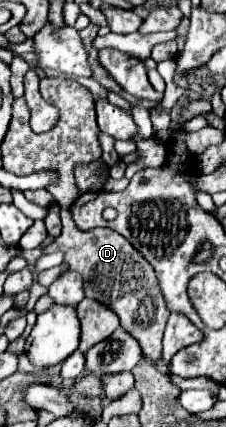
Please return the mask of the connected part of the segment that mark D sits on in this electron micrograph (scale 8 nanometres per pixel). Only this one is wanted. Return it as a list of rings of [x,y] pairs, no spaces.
[[[60,209],[60,219],[62,219],[62,235],[54,239],[54,243],[44,247],[44,251],[46,253],[62,251],[64,261],[70,265],[70,271],[78,271],[86,279],[86,297],[94,297],[96,301],[110,305],[118,313],[120,325],[130,329],[130,333],[138,337],[144,357],[158,359],[162,355],[162,331],[166,327],[170,311],[166,307],[152,265],[120,233],[106,227],[80,231],[68,209]]]

